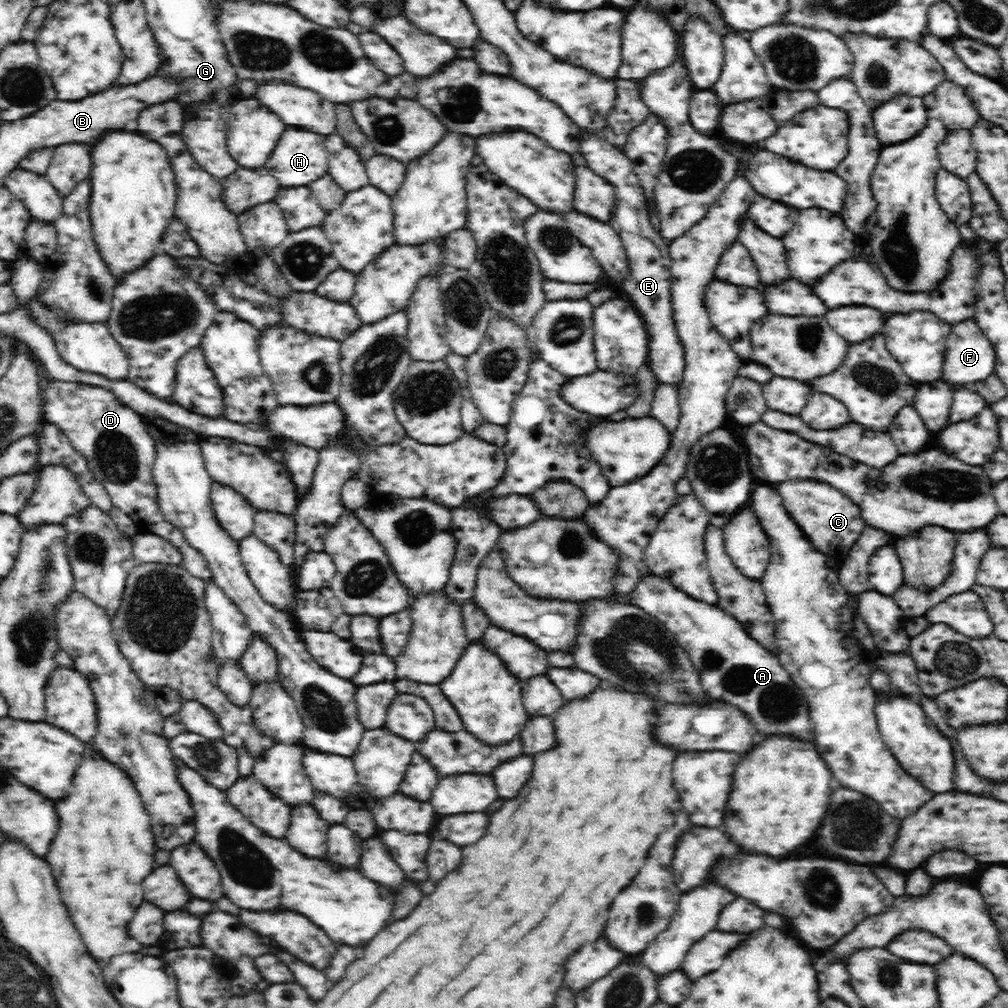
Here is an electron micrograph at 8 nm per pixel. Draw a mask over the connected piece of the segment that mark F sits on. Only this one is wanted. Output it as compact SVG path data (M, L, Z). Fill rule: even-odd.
M972 319L951 325L947 336L947 349L944 352L942 380L959 384L960 388L983 381L994 373L996 364L995 347L984 335L983 330Z

